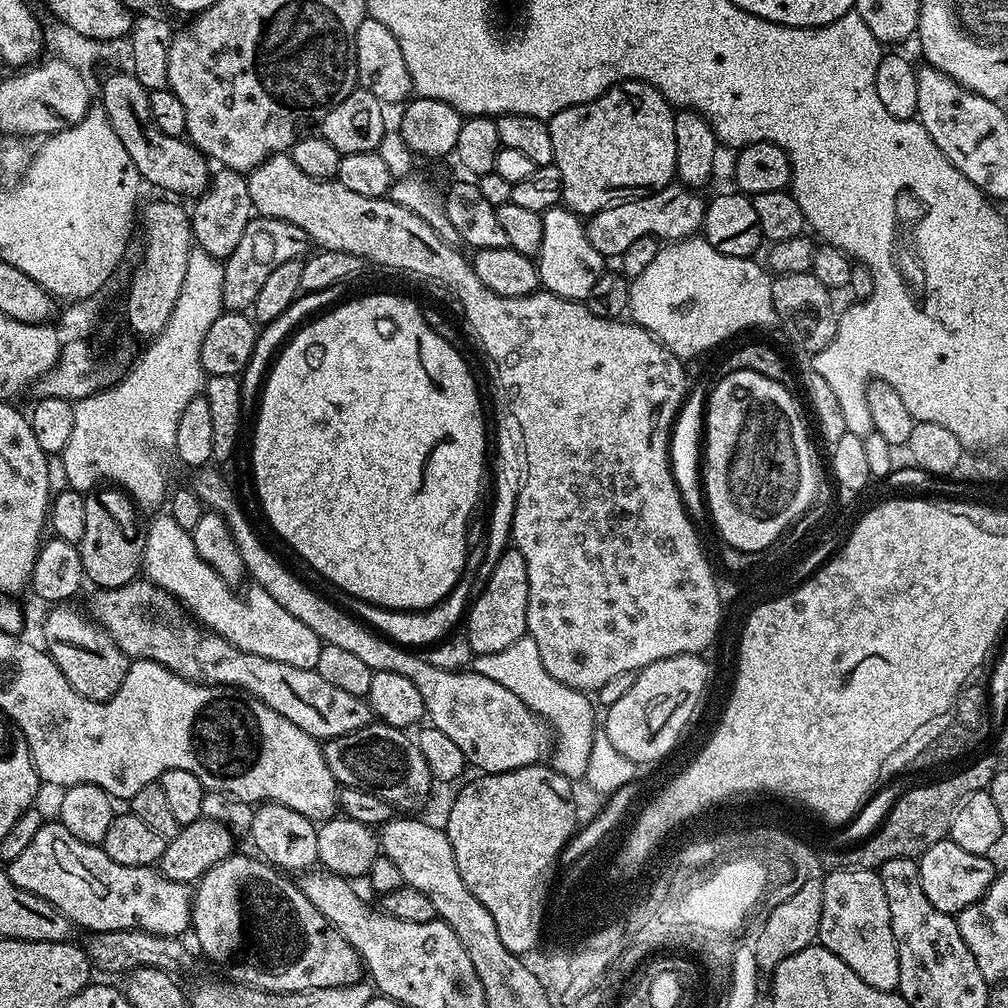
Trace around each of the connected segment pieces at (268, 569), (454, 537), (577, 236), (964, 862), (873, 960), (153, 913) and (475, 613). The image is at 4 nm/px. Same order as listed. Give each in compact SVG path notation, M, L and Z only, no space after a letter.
M200 470L195 473L196 481L194 481L194 487L196 493L198 498L202 498L204 505L211 511L218 513L230 526L232 537L238 546L238 554L242 554L244 571L250 577L250 580L252 576L251 583L257 588L266 590L266 594L270 594L270 598L274 598L274 602L278 602L278 606L282 606L282 610L287 610L289 614L294 614L294 618L298 618L298 622L303 622L305 626L310 626L310 630L314 630L314 634L318 634L318 638L324 644L338 646L350 654L355 654L365 666L370 666L372 673L393 672L394 674L402 674L402 678L410 678L410 682L414 682L414 687L418 689L418 694L422 694L424 710L431 727L442 730L442 734L448 735L458 745L458 750L462 750L465 761L471 767L473 764L474 767L480 768L476 770L484 774L509 772L510 770L518 770L522 766L539 764L551 753L554 743L553 733L539 716L535 716L530 711L526 706L526 702L522 702L522 698L518 698L518 694L514 694L514 690L506 690L506 686L502 686L502 682L494 682L494 678L486 678L481 672L475 670L451 672L450 670L438 670L438 666L430 666L430 662L423 655L415 656L417 654L415 651L409 650L407 647L401 647L395 641L388 639L387 636L383 636L373 630L368 624L361 622L351 611L345 610L343 612L338 605L331 604L324 596L319 596L310 585L303 584L260 541L260 536L252 529L252 524L248 521L247 514L240 509L240 504L236 501L236 496L232 493L231 486L218 473L208 471Z
M388 292L350 300L337 303L331 310L305 323L281 347L271 365L255 417L256 437L252 440L252 476L256 479L256 496L264 507L269 526L334 587L349 592L350 597L357 601L367 601L383 608L429 608L451 592L467 562L470 547L468 523L480 500L480 483L484 480L484 412L480 409L480 392L467 362L460 357L461 353L428 325L422 308L414 301L404 296L391 296Z
M557 206L542 215L538 267L543 291L553 292L558 298L584 302L594 290L594 282L606 271L606 257L594 250L585 221L571 208Z
M951 838L934 842L918 857L918 878L922 886L922 894L930 898L934 910L942 910L958 914L966 910L974 902L986 894L986 890L994 882L998 868L992 865L991 855L979 856L970 854L970 850L962 850Z
M836 866L832 873L823 877L818 943L838 954L838 958L842 958L866 986L874 986L874 990L883 992L899 989L898 950L890 922L890 902L886 902L886 890L882 890L879 871Z
M45 822L42 830L38 830L38 834L34 834L34 839L30 841L30 846L26 846L26 850L22 854L18 854L18 858L14 858L7 865L8 877L14 882L14 886L22 886L22 890L30 890L30 894L38 894L38 898L46 898L46 902L50 902L54 906L58 906L58 910L62 910L62 914L66 914L66 918L71 920L77 929L89 928L88 932L95 934L106 931L130 931L136 929L138 931L146 931L154 935L183 937L183 932L189 931L192 923L192 897L193 889L189 885L182 882L174 882L170 878L166 878L155 867L135 868L134 866L122 866L122 862L114 862L114 858L110 858L104 853L103 847L87 844L78 838L74 838L74 834L70 834L70 830L66 830L64 825L59 822Z
M515 546L509 547L484 581L483 588L475 593L466 612L468 644L476 656L498 654L526 635L526 602L530 598L530 586L526 578L526 566L522 554Z

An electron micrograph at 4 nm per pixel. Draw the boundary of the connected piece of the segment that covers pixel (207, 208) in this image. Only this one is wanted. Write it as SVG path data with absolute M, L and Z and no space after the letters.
M229 168L213 171L208 191L193 204L196 205L190 208L190 219L195 245L218 261L227 260L230 254L234 254L234 246L238 246L246 226L254 218L247 175Z

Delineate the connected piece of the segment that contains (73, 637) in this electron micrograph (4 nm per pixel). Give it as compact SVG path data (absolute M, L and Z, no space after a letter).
M72 606L49 611L52 613L45 618L43 643L46 645L46 651L58 666L58 670L66 674L66 682L70 682L70 686L74 686L78 694L91 700L108 700L118 690L118 686L122 686L128 673L130 658L91 615L83 611L75 612L68 607Z

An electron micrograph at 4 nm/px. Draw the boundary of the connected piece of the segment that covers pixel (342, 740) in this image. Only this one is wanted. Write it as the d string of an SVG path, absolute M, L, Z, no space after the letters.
M373 722L362 730L325 740L322 747L326 766L330 766L330 774L337 785L378 794L378 798L390 802L393 809L400 811L401 808L404 811L401 813L415 813L412 811L423 806L428 791L434 787L422 750L418 750L415 739L403 728Z

